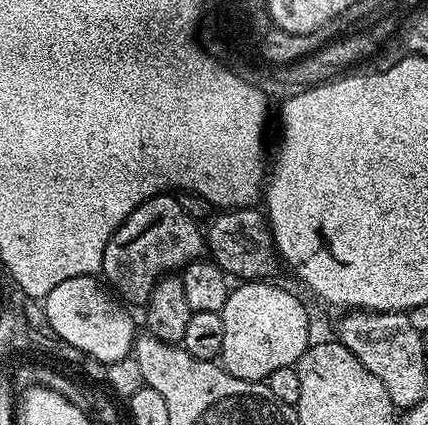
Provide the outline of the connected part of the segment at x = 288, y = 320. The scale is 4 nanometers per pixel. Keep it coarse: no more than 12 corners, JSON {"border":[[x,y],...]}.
{"border":[[239,283],[221,310],[220,363],[262,382],[312,343],[288,289]]}

